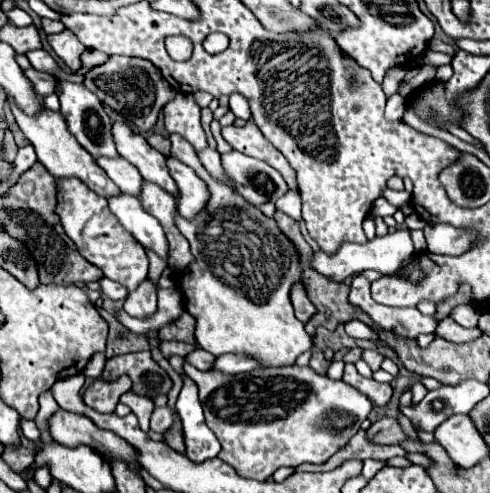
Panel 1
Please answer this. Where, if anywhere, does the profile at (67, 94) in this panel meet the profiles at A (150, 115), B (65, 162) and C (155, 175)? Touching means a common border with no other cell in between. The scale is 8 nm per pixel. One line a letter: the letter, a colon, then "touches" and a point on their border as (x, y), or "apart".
A: touches (93, 93)
B: touches (75, 138)
C: touches (114, 141)

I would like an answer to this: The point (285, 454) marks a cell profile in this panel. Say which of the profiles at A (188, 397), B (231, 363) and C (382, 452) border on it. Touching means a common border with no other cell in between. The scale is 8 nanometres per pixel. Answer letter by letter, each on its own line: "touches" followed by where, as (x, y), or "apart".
A: touches (205, 418)
B: touches (232, 374)
C: touches (331, 456)

